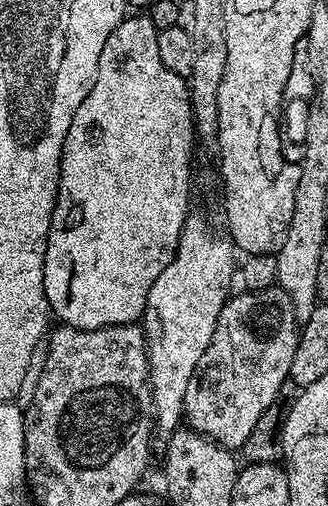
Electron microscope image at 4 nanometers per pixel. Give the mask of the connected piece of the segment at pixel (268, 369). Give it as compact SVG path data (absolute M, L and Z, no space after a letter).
M274 285L257 294L234 294L223 305L219 313L219 321L215 325L215 337L211 337L211 345L207 345L207 353L199 357L199 365L187 381L187 397L183 419L192 430L230 449L244 448L247 437L251 437L251 429L255 429L255 421L263 417L263 409L267 405L278 402L281 386L289 379L291 357L295 357L299 324L295 317L295 309L291 305L291 297Z

